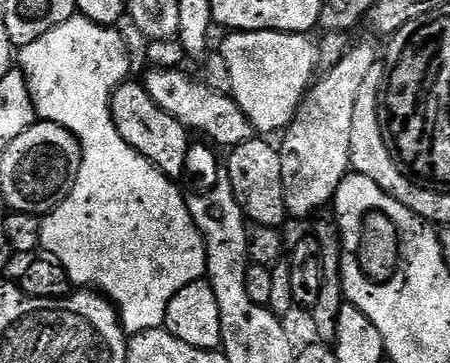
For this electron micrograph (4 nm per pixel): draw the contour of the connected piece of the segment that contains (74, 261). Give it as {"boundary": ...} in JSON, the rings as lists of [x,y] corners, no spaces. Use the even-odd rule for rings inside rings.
{"boundary":[[[73,16],[70,20],[58,24],[58,28],[50,28],[50,32],[46,32],[46,36],[38,36],[38,40],[34,40],[34,44],[19,47],[18,69],[25,76],[37,119],[53,122],[66,128],[80,141],[80,167],[78,176],[74,180],[74,188],[70,192],[70,196],[66,196],[66,200],[62,200],[62,204],[58,204],[58,208],[41,221],[39,249],[59,262],[67,270],[69,279],[77,287],[95,288],[107,295],[120,315],[120,324],[124,327],[125,335],[131,336],[147,330],[159,330],[163,327],[166,308],[170,304],[170,300],[174,300],[174,296],[178,296],[178,292],[182,292],[182,288],[186,288],[186,284],[194,284],[205,277],[208,269],[208,253],[204,247],[204,238],[200,234],[200,229],[196,227],[188,211],[185,195],[183,193],[180,195],[180,190],[176,187],[179,185],[173,179],[167,178],[150,160],[142,157],[133,146],[126,144],[126,140],[122,140],[122,136],[114,124],[112,93],[118,89],[121,82],[129,77],[128,69],[132,66],[131,60],[128,59],[128,42],[118,31],[119,29],[110,26],[100,26],[83,16]]]}

